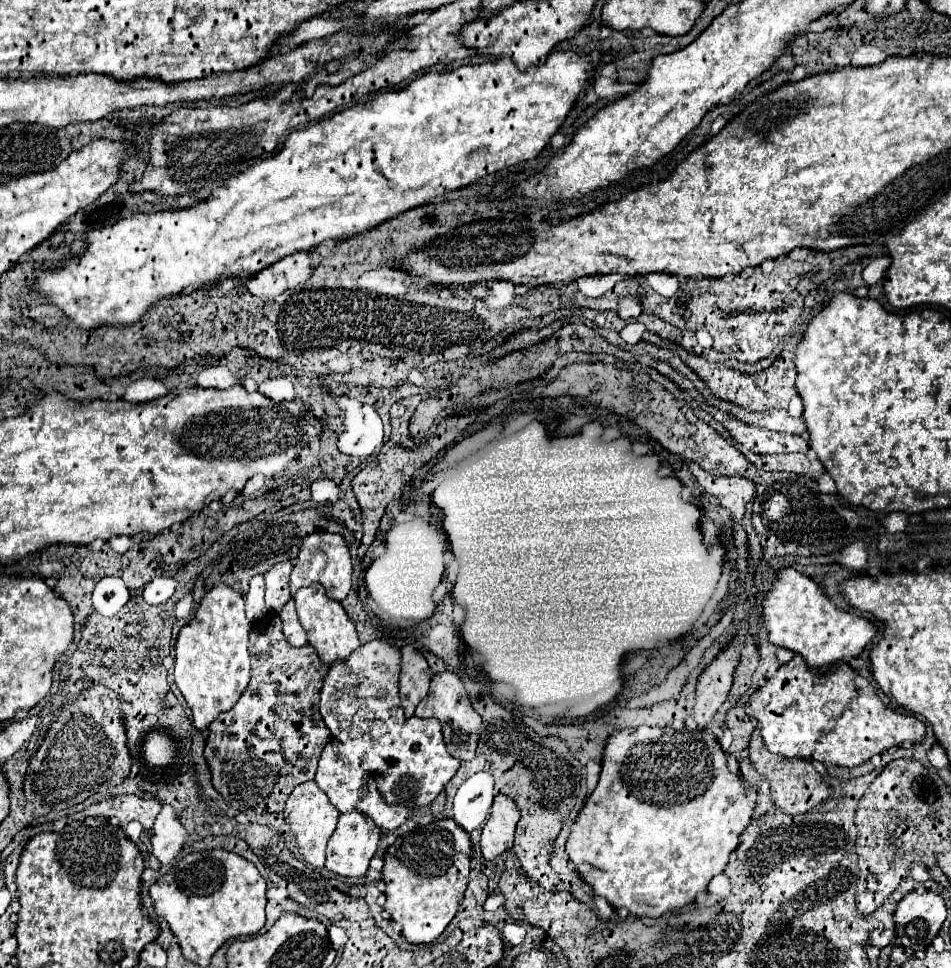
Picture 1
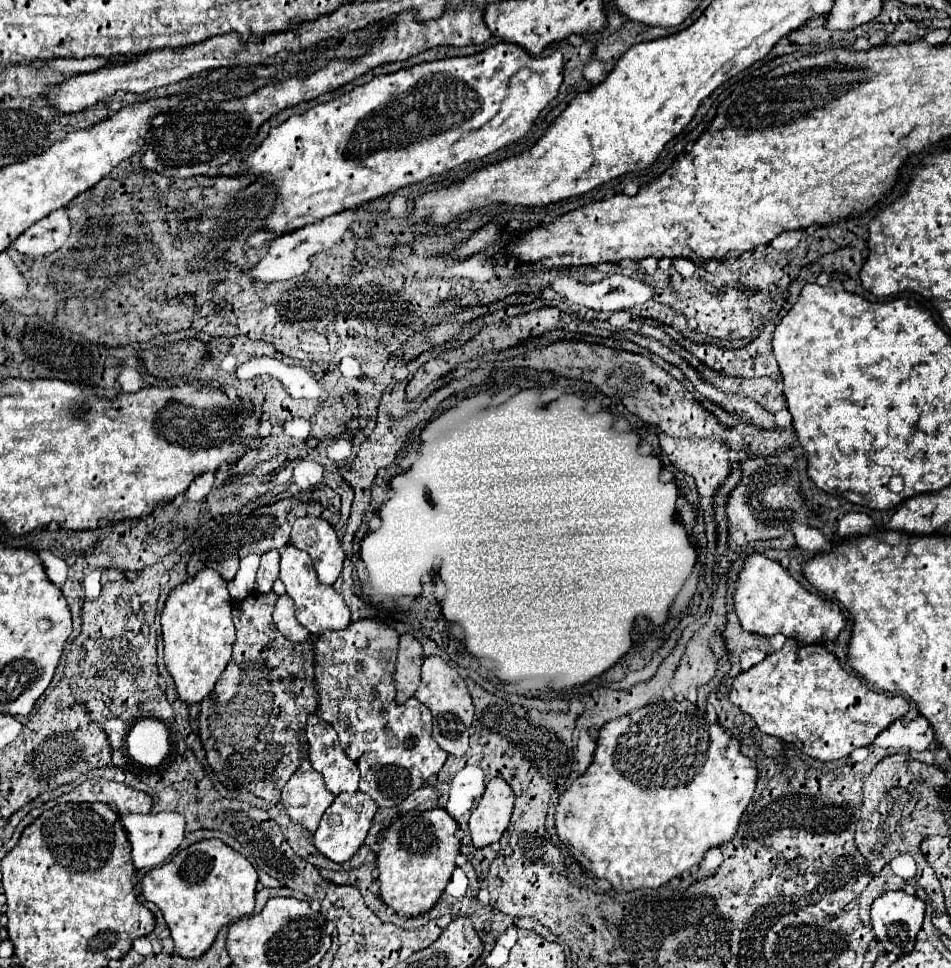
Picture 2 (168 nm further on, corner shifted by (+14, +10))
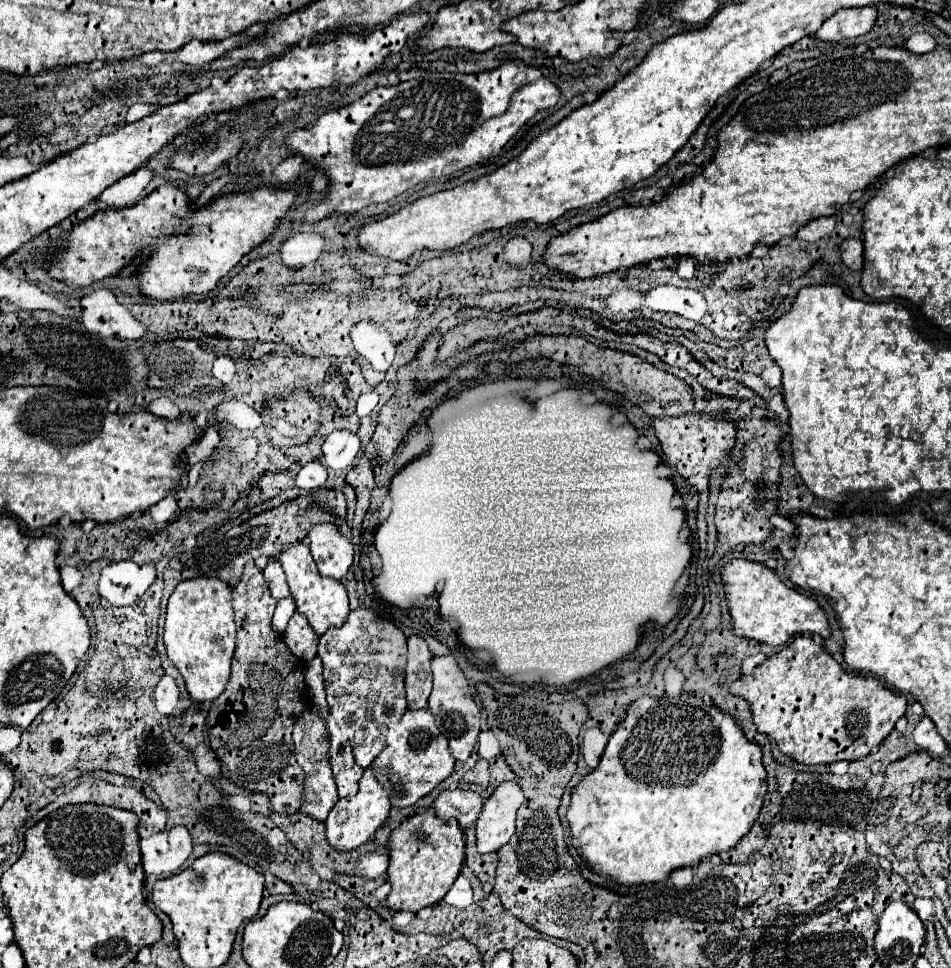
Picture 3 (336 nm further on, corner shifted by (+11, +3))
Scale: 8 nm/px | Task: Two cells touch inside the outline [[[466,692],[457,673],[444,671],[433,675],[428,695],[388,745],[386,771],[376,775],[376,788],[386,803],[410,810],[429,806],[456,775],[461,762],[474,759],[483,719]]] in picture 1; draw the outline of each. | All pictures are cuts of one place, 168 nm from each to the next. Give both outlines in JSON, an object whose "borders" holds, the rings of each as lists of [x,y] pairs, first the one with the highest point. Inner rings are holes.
{"borders":[[[[444,671],[433,675],[428,695],[420,701],[415,715],[420,718],[435,718],[440,721],[444,743],[447,751],[460,762],[471,761],[476,755],[476,746],[479,740],[479,731],[483,719],[472,707],[468,693],[464,689],[461,677],[454,672]]],[[[414,714],[400,727],[388,747],[386,771],[376,775],[376,788],[389,805],[410,810],[431,805],[461,766],[461,762],[447,751],[440,721],[435,718],[420,718]]]]}

